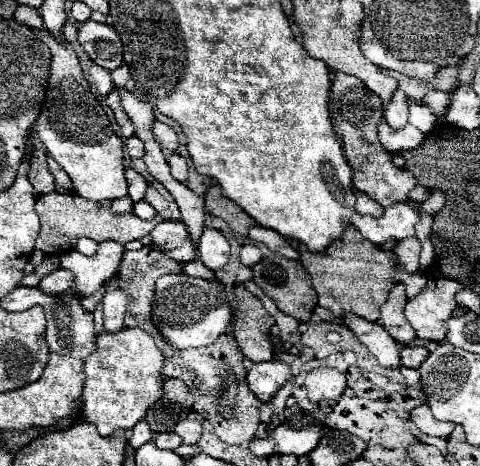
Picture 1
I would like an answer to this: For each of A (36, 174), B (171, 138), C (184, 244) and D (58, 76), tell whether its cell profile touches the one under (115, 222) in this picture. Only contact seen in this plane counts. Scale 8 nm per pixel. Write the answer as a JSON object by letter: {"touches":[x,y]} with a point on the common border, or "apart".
{"A":{"touches":[46,193]},"B":"apart","C":{"touches":[155,226]},"D":{"touches":[85,198]}}

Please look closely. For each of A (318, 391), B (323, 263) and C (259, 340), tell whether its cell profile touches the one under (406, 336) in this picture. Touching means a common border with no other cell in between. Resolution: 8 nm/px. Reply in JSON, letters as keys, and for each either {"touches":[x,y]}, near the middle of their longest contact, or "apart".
{"A":"apart","B":{"touches":[388,296]},"C":"apart"}

